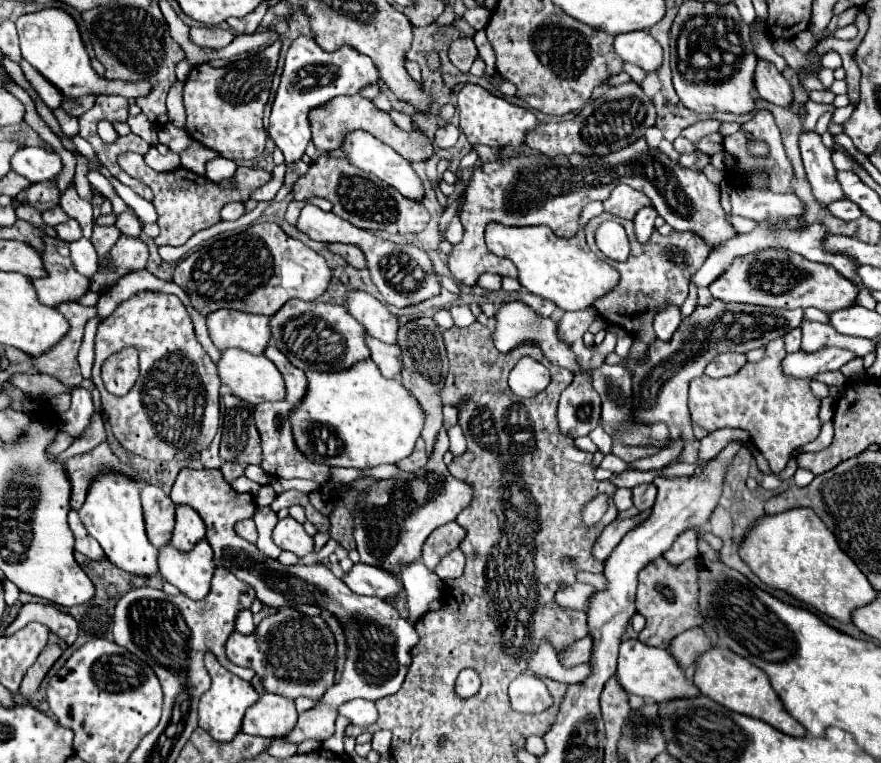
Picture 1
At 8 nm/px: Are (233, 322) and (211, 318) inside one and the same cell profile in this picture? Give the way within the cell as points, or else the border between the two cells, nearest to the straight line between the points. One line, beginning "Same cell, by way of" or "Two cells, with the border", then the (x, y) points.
Same cell, by way of (222, 315)

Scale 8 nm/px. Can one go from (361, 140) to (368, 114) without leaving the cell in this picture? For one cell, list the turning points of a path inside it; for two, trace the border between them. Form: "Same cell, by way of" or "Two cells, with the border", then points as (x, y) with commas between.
Two cells, with the border (340, 148), (343, 136), (348, 131), (365, 129), (373, 133), (380, 141), (395, 149), (400, 155), (404, 156), (404, 159), (410, 162)

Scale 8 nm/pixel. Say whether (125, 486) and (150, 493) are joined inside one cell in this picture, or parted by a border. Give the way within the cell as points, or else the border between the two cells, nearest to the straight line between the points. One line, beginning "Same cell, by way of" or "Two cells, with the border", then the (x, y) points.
Two cells, with the border (144, 483), (143, 489), (141, 490), (141, 506), (143, 509), (145, 530), (148, 539), (150, 540), (150, 543), (152, 543), (154, 547), (159, 548)

